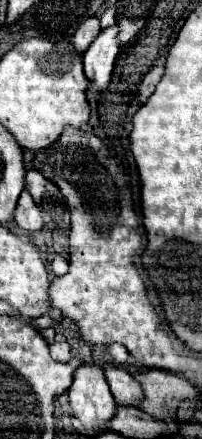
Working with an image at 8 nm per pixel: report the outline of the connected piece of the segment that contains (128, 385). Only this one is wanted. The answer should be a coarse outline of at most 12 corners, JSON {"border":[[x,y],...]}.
{"border":[[106,365],[116,403],[134,407],[142,387],[126,369]]}

